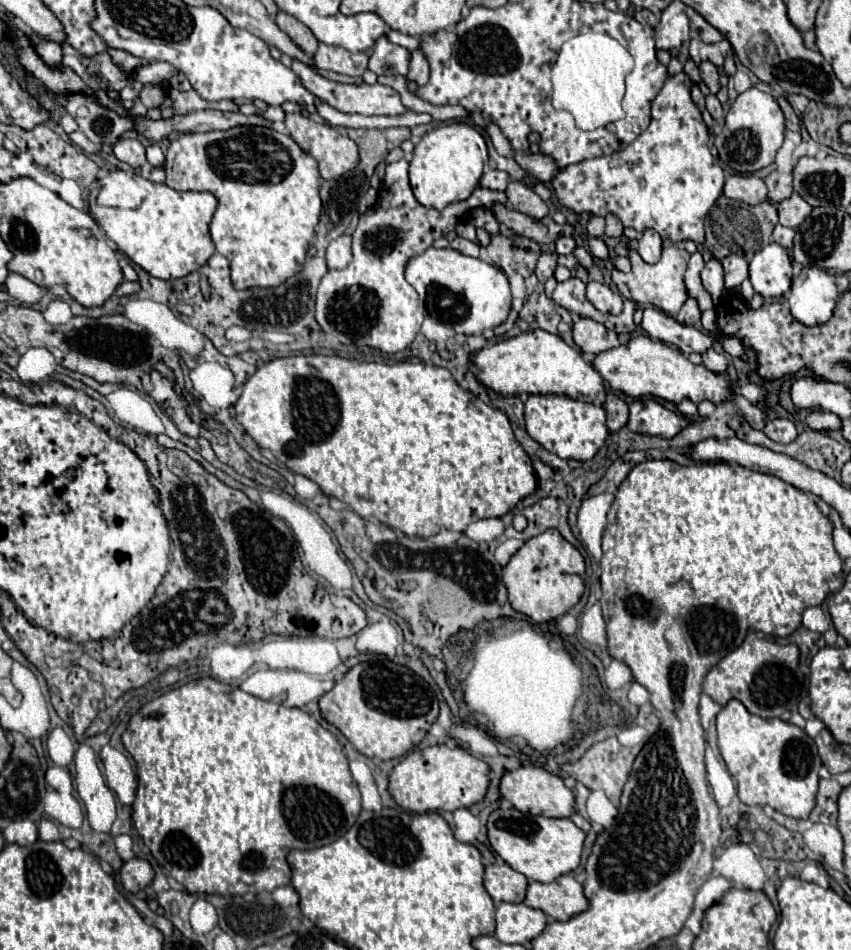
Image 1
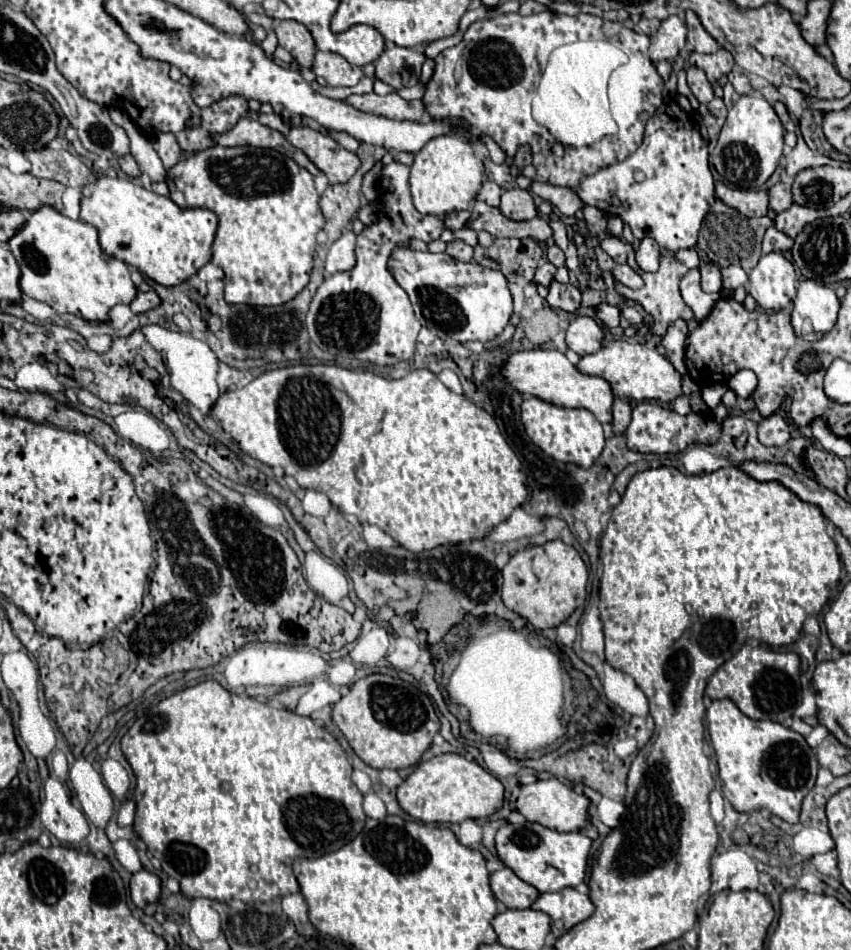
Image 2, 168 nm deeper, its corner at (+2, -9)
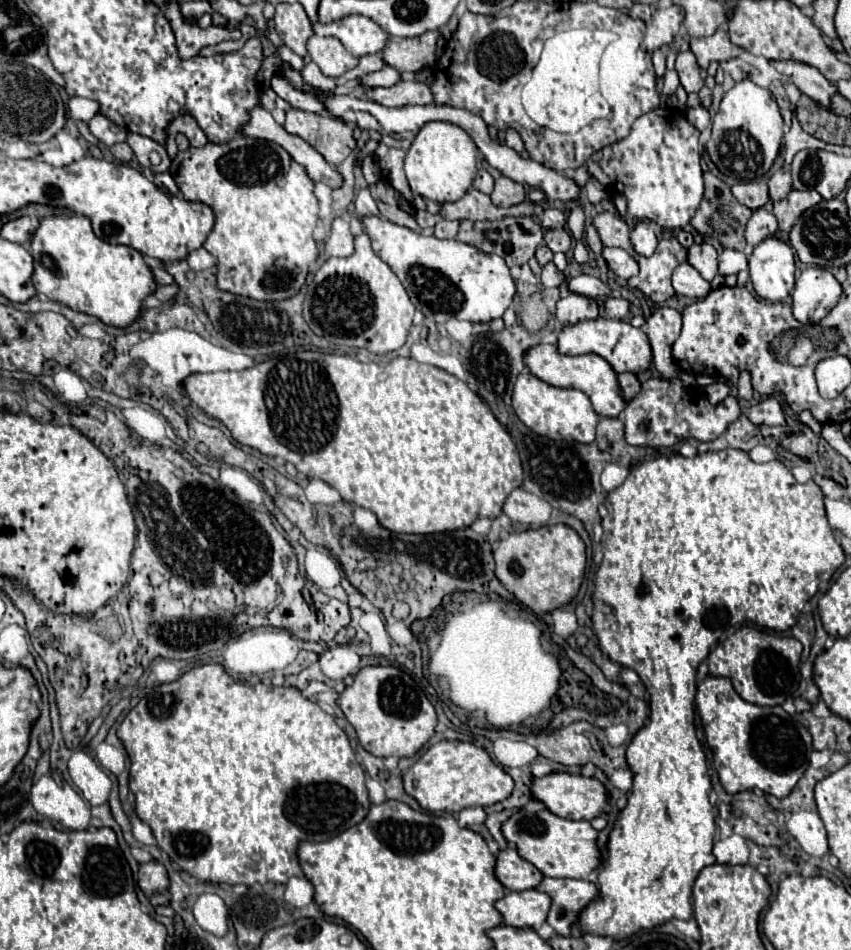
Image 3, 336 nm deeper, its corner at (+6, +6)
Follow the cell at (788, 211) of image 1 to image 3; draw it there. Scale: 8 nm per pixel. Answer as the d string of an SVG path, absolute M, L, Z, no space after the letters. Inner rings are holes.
M792 190L784 200L774 202L774 216L778 218L778 226L784 232L790 232L790 228L794 226L794 222L798 220L798 216L812 208L814 204L818 204L822 200L822 196L814 190Z

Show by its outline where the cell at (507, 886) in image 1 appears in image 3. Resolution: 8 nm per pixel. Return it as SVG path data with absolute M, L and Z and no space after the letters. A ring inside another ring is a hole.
M508 846L496 856L496 868L494 868L496 878L506 886L508 890L530 890L540 884L544 878L542 872L538 872L530 862L526 862L516 848Z

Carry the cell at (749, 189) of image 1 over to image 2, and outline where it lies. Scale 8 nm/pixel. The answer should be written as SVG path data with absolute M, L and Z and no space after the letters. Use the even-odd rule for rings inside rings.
M716 181L715 195L746 217L764 217L769 211L769 197L767 192L762 190L740 189L740 187Z

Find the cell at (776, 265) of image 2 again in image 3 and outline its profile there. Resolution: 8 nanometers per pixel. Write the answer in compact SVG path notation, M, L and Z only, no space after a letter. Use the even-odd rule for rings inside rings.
M778 238L762 240L754 248L748 264L754 290L760 298L778 302L792 292L796 260L792 248L786 242Z

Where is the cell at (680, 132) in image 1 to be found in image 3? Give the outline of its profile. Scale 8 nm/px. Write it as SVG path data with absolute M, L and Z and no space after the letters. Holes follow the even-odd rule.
M656 108L646 114L642 114L634 122L634 130L620 142L602 148L594 156L588 158L586 166L594 180L600 184L620 184L620 192L628 200L628 214L638 220L652 220L660 224L662 228L684 228L690 224L694 212L698 210L698 204L704 194L704 178L702 178L702 148L700 148L700 130L694 128L682 110L672 108Z

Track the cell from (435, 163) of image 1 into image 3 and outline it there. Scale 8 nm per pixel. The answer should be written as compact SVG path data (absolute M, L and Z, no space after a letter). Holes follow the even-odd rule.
M428 122L416 134L410 150L406 152L404 170L412 192L434 202L460 200L472 186L478 172L478 148L468 132L450 122Z

